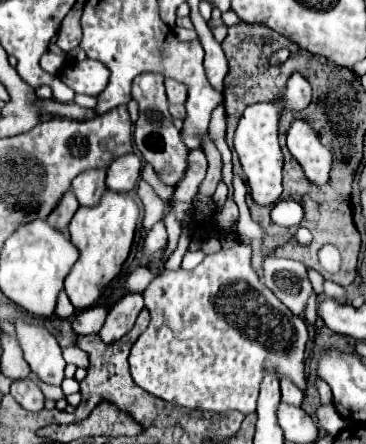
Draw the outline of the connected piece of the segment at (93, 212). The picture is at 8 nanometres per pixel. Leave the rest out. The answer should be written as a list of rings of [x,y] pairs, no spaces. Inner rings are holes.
[[[106,190],[98,206],[80,206],[70,222],[70,242],[80,250],[80,258],[64,282],[64,290],[74,308],[84,310],[96,306],[104,288],[120,274],[122,264],[130,254],[134,230],[138,222],[138,206],[128,194],[116,194]]]

